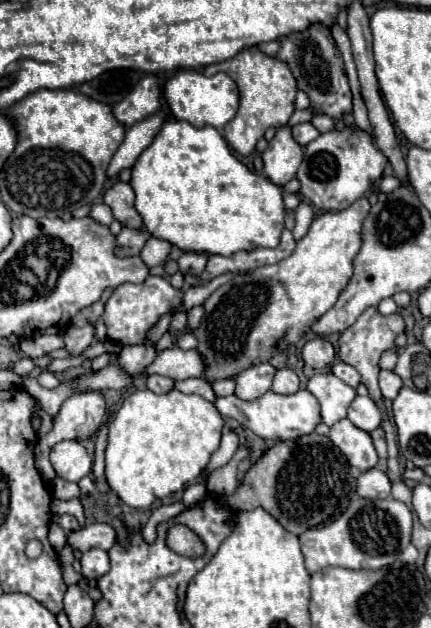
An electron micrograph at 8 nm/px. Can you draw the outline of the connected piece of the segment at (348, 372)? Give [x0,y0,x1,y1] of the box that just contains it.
[332,361,360,389]

